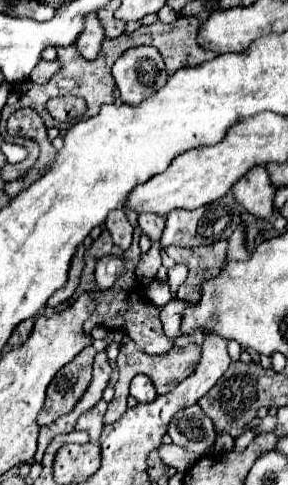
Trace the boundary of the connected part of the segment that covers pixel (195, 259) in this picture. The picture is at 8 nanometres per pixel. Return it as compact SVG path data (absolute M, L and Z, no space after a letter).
M214 242L212 246L198 248L176 248L168 246L166 254L188 268L188 278L178 288L178 298L190 304L200 300L202 282L220 274L222 268L222 242Z

